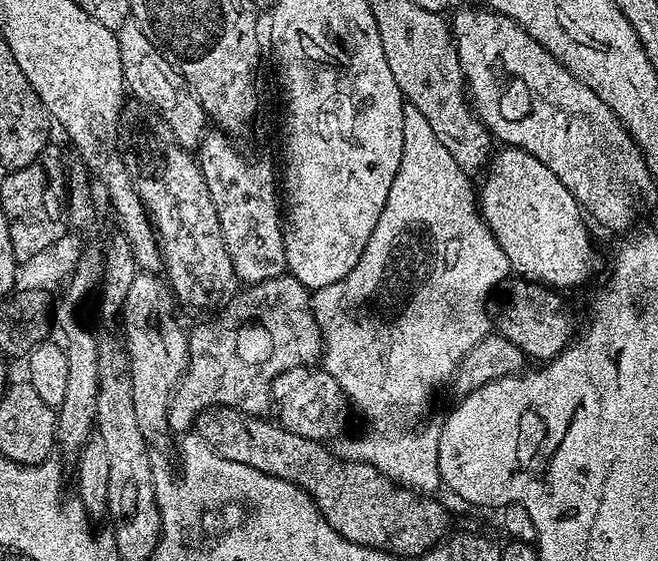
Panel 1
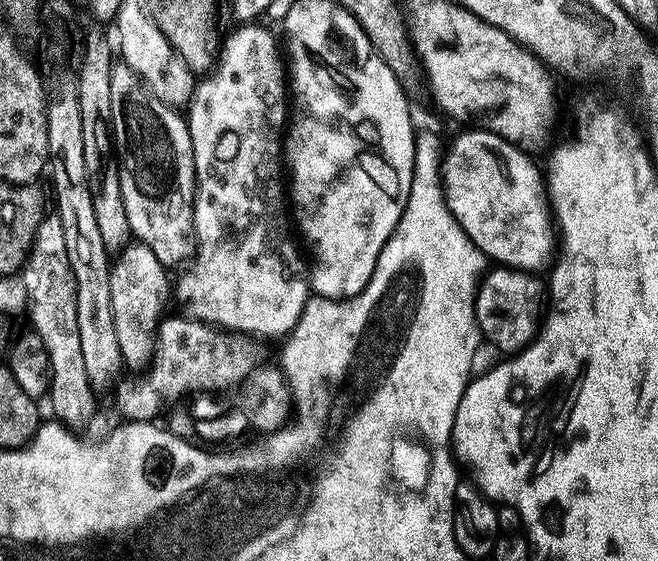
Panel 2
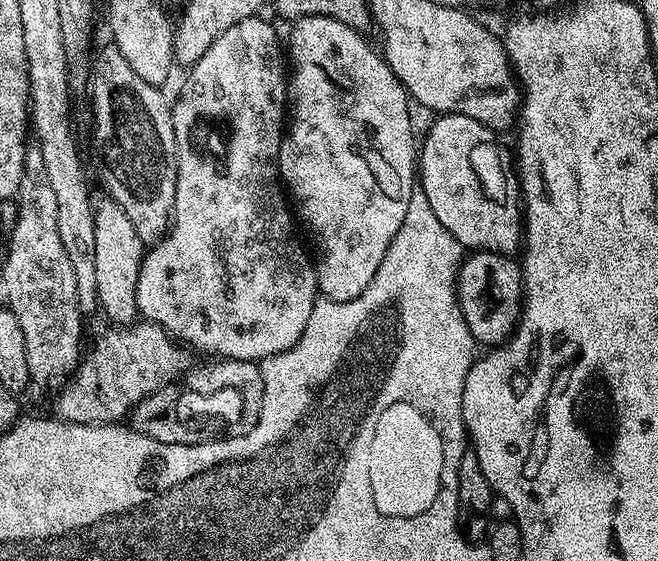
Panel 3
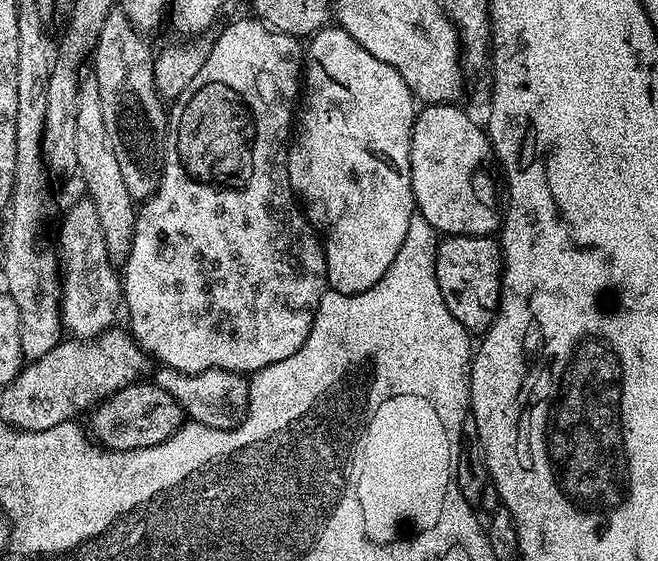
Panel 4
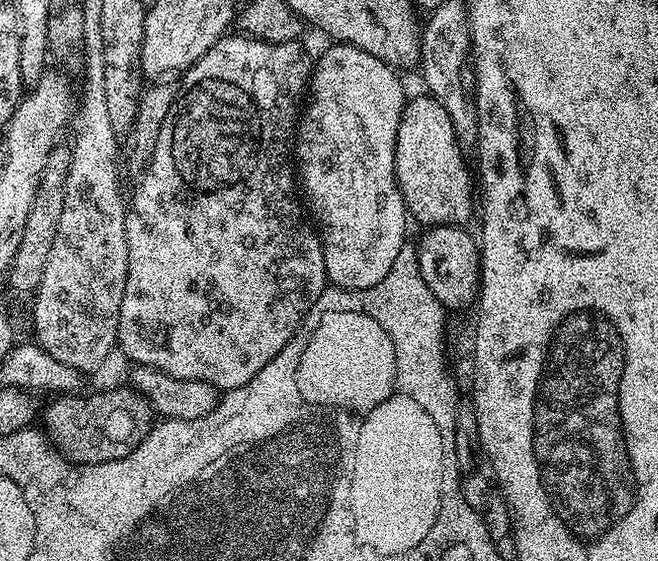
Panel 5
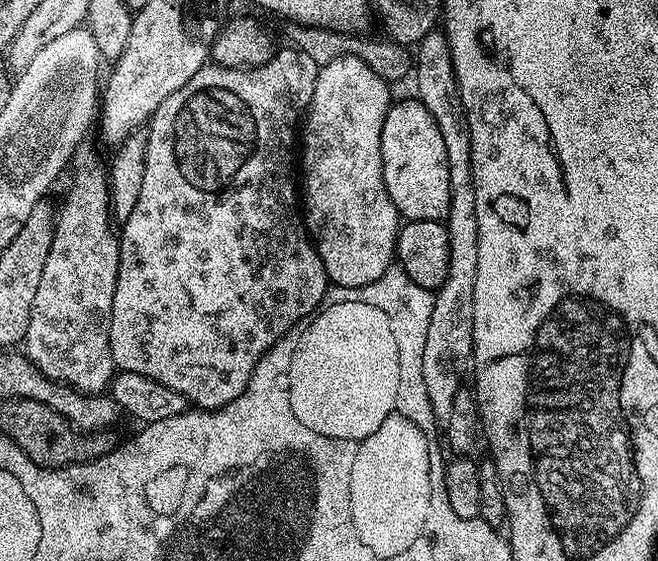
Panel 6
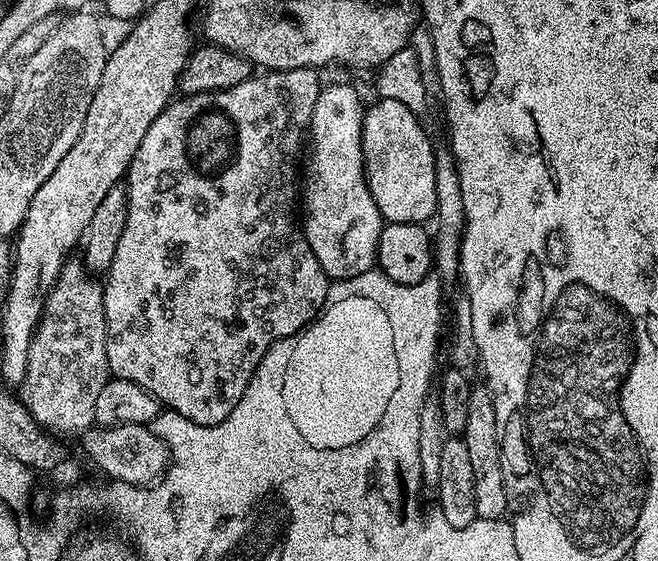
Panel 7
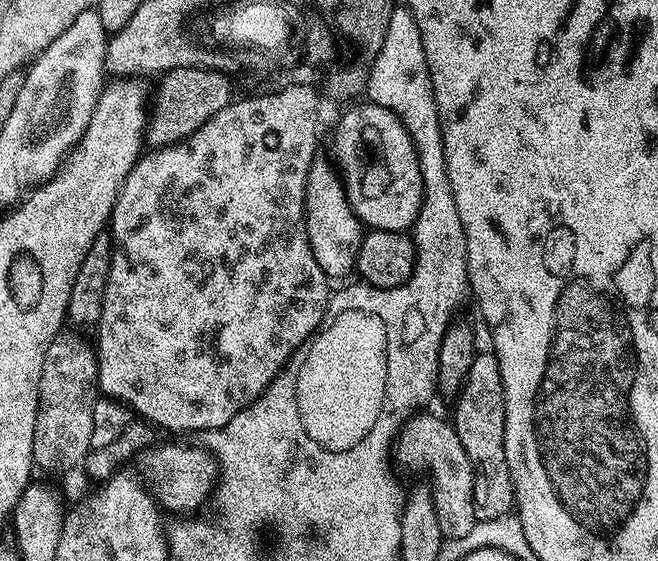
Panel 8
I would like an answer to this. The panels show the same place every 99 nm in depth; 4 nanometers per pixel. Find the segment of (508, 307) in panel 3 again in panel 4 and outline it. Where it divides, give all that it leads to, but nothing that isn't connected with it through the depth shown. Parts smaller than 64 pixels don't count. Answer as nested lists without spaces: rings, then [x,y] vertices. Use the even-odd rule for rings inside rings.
[[[444,236],[436,245],[436,277],[442,302],[470,334],[483,334],[496,321],[503,272],[504,257],[492,236]]]

